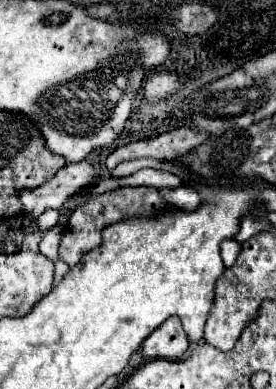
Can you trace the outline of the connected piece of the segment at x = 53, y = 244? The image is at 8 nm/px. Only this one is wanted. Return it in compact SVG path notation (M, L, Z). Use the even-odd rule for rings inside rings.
M60 225L52 227L52 229L44 235L44 239L42 239L42 243L40 243L40 253L42 253L46 259L50 259L50 261L58 261L60 237L62 237L62 227L60 227Z

